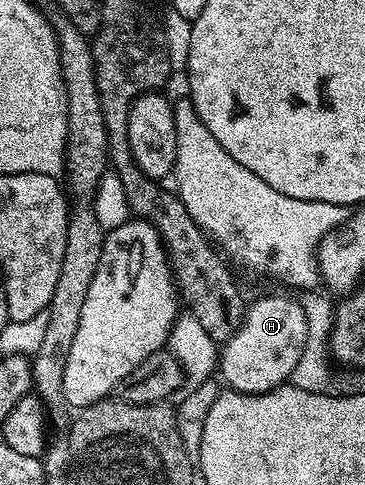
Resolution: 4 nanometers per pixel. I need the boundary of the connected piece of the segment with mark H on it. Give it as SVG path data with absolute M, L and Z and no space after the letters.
M271 294L252 301L247 308L243 327L222 347L217 363L226 385L242 394L264 394L276 390L290 379L305 351L309 324L299 300Z

